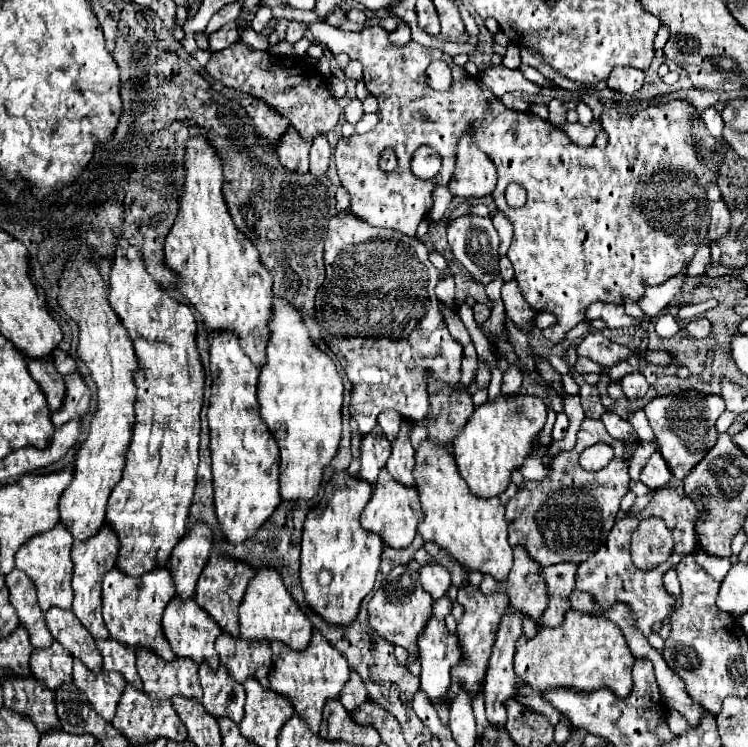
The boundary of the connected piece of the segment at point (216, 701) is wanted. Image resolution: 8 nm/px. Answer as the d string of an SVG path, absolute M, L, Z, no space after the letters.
M225 665L217 669L199 667L199 681L203 687L203 705L211 715L241 723L245 689L225 673Z

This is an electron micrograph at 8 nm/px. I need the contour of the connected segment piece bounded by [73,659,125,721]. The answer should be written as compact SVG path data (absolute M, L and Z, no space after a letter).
M73 659L73 683L85 693L93 709L105 721L113 719L117 701L125 687L125 679L119 673L89 673L81 661Z

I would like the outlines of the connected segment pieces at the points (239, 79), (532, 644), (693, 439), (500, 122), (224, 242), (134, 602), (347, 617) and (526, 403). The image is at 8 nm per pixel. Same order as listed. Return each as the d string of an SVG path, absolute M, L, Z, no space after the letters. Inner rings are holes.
M237 41L227 49L213 53L205 69L213 79L225 83L227 87L235 87L243 93L251 93L257 99L269 103L283 117L287 117L289 123L307 141L311 141L317 135L327 135L329 131L333 131L333 127L339 121L341 107L335 101L335 97L327 93L323 81L319 81L315 73L305 71L301 63L289 57L275 57L267 51L255 51L247 47L243 41Z
M571 609L565 613L559 627L541 627L535 637L523 635L515 649L515 673L531 689L547 691L555 687L571 687L577 691L595 691L599 687L609 687L617 697L627 697L631 693L631 669L635 657L621 627L609 619Z
M685 389L675 395L663 395L651 399L643 407L649 425L659 441L659 451L663 459L669 463L675 479L685 479L693 467L705 457L705 453L717 443L717 429L715 423L719 415L725 411L725 401L721 395L705 395L695 389Z
M309 23L313 37L325 45L331 53L347 53L351 59L361 61L363 81L371 95L379 101L381 121L375 129L365 135L353 135L349 139L339 139L335 147L335 163L341 185L351 195L351 211L375 227L391 227L405 235L415 235L419 221L427 215L433 205L431 193L437 185L447 185L453 175L455 163L455 143L465 129L473 131L477 145L491 157L497 167L497 185L493 191L495 205L513 223L513 241L507 251L509 261L515 269L515 279L521 287L525 301L537 311L547 311L557 315L557 325L543 329L543 335L561 343L565 333L583 321L587 305L595 301L605 303L625 303L639 301L645 287L661 285L681 271L685 263L693 259L693 249L709 239L717 239L729 231L731 215L717 189L717 171L723 157L713 155L699 159L699 147L693 139L693 107L685 101L671 101L657 107L647 107L635 115L619 115L619 111L603 111L603 131L609 137L605 149L597 145L581 147L575 145L565 131L551 125L549 121L525 111L517 113L507 109L489 87L467 71L453 63L453 59L437 49L417 45L415 41L397 47L387 39L387 31L379 25L367 27L357 33L343 33L329 23ZM433 59L447 59L453 71L453 87L447 93L433 91L425 83L423 71ZM391 147L399 159L393 173L383 173L377 167L379 153ZM417 147L433 147L441 159L441 171L431 179L419 179L411 173L409 163ZM515 181L527 191L527 201L523 207L513 209L507 205L503 191Z
M195 135L185 143L185 185L177 219L165 239L165 263L179 273L179 289L203 315L209 331L225 329L239 335L241 349L255 365L265 365L265 345L269 341L267 321L271 317L273 279L257 255L257 247L235 227L223 199L223 161L205 135Z
M167 565L151 569L149 573L145 573L145 577L129 577L127 573L121 573L117 567L113 567L103 577L103 621L109 629L109 635L131 647L143 645L167 661L173 659L175 655L169 649L169 641L165 641L161 625L165 605L173 595L175 585Z
M347 471L331 475L325 485L325 497L319 507L307 513L301 539L301 585L305 601L325 621L333 625L349 625L359 613L359 605L375 585L375 575L381 563L383 541L377 533L361 529L359 515L371 497L371 485L361 477L353 477ZM323 569L331 569L331 583L319 585Z
M499 393L495 399L485 401L483 405L475 407L473 415L461 427L459 435L453 439L453 455L459 467L461 477L469 485L469 489L479 497L495 497L501 495L511 481L511 471L523 465L523 459L531 451L531 439L543 429L547 417L547 405L541 397L535 395L503 395Z

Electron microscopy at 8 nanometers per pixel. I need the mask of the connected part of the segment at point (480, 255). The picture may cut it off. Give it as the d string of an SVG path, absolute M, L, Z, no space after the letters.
M463 215L447 223L447 239L449 249L453 251L455 259L483 285L493 281L499 275L499 255L497 245L499 237L491 223L491 217L477 217L477 215Z

